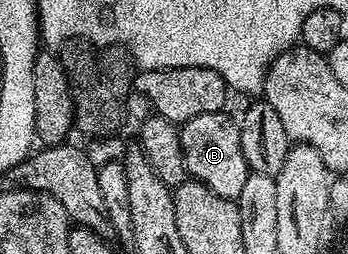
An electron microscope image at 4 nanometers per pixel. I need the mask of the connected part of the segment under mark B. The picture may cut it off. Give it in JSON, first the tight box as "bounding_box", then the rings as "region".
{"bounding_box":[180,112,250,199],"region":[[[228,112],[194,116],[194,120],[180,126],[180,139],[189,175],[195,181],[206,184],[206,188],[218,192],[218,196],[239,199],[250,171],[246,164],[246,156],[242,156],[237,119],[232,119]]]}

